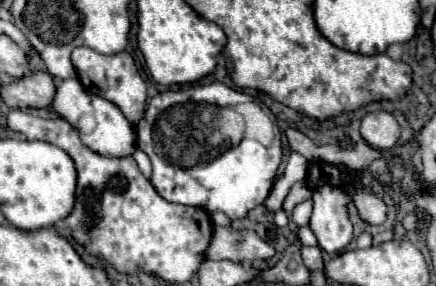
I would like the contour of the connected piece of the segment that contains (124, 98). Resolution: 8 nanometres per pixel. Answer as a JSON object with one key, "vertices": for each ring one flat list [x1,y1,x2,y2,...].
{"vertices":[[76,47,72,51,72,63,74,63,74,67,78,71,78,79,86,91,106,97,108,101,118,105,132,125,136,125,144,117,146,83,140,77,140,73,134,65,134,59,126,51,116,53,116,55,102,55,102,53,92,51,90,47]]}

